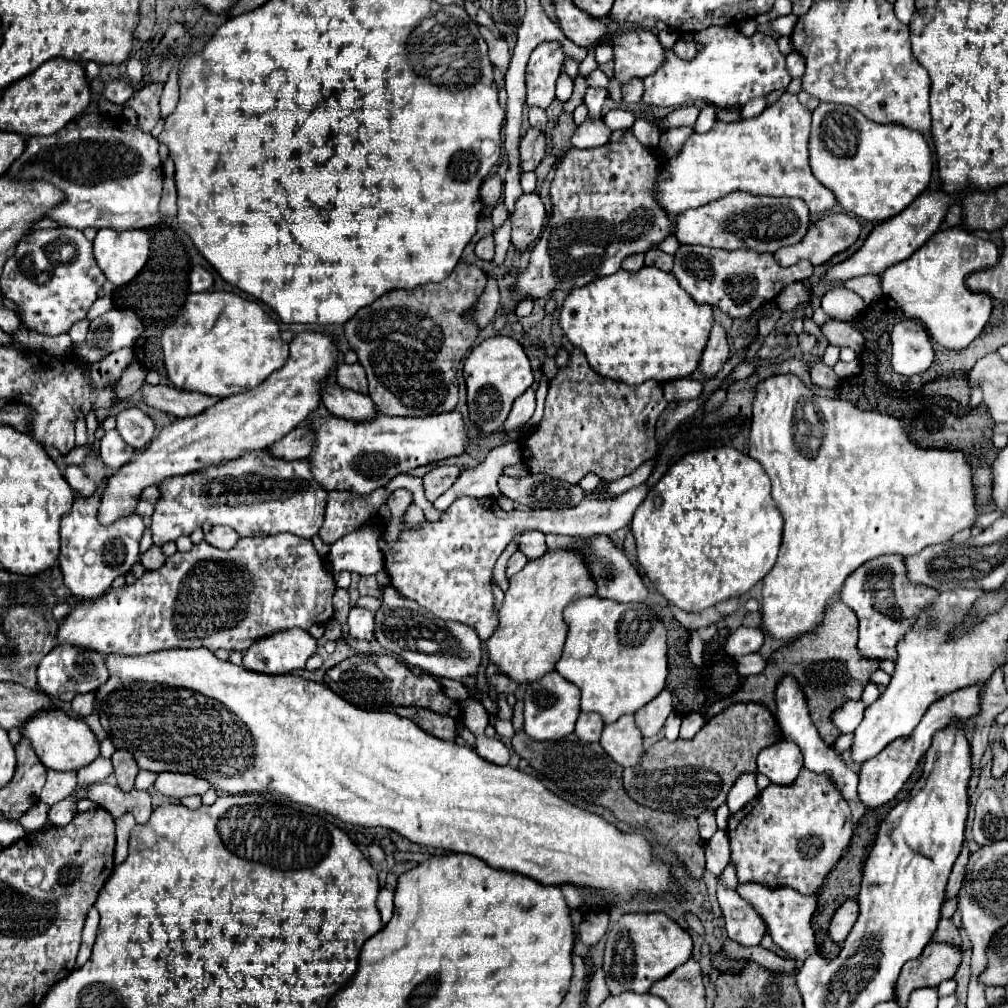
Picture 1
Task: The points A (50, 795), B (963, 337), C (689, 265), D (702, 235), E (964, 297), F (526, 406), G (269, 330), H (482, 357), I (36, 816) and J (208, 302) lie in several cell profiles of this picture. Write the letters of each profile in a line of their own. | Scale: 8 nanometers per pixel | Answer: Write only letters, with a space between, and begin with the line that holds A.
A
B E
C
D
F
G J
H
I

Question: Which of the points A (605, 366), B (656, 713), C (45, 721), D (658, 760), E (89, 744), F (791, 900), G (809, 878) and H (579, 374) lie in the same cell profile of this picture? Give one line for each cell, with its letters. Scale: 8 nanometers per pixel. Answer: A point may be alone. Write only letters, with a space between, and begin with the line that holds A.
A
B
C E
D
F
G
H

